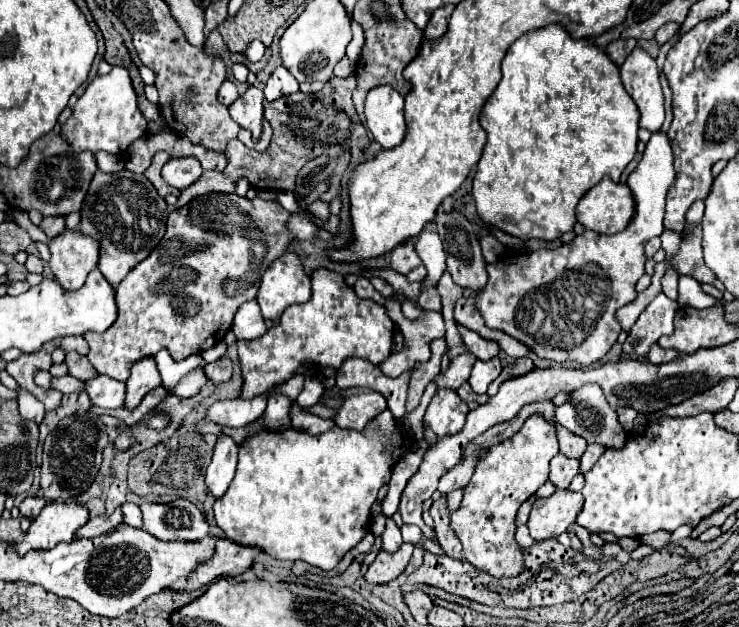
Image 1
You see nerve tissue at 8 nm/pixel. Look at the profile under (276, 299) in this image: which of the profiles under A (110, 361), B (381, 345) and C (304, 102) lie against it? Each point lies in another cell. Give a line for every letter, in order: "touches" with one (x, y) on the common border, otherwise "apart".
A: touches (265, 271)
B: touches (300, 303)
C: apart

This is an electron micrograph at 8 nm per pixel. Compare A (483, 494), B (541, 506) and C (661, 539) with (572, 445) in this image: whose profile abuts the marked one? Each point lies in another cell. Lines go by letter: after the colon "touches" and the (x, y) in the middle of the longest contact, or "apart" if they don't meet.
A: touches (557, 438)
B: apart
C: apart

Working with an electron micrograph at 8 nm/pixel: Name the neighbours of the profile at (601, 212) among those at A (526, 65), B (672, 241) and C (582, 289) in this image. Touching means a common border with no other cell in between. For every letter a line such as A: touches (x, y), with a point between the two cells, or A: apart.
A: touches (589, 190)
B: apart
C: touches (627, 225)

